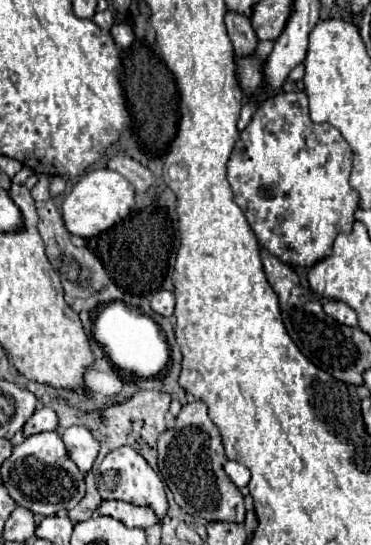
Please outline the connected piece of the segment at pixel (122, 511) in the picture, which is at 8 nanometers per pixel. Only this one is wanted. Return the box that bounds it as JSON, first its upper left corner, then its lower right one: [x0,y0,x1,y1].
[95,501,157,529]

